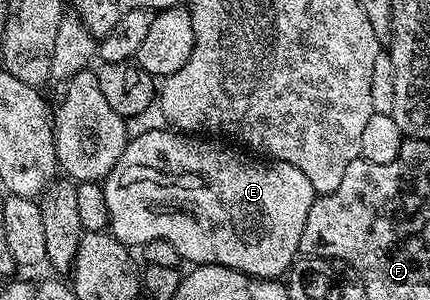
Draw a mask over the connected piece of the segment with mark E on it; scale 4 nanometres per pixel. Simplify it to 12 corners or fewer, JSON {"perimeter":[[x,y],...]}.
{"perimeter":[[172,128],[103,179],[108,233],[280,279],[314,192]]}

